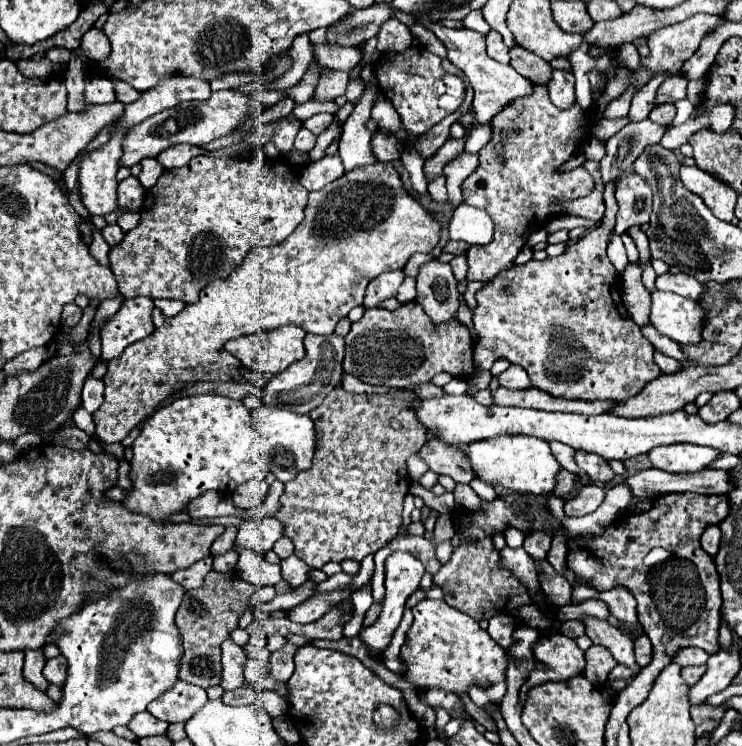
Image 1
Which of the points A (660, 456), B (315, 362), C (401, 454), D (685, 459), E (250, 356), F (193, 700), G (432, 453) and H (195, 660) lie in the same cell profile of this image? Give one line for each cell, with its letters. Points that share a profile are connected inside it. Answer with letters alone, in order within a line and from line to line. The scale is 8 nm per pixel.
A D
B
C
E
F
G
H

